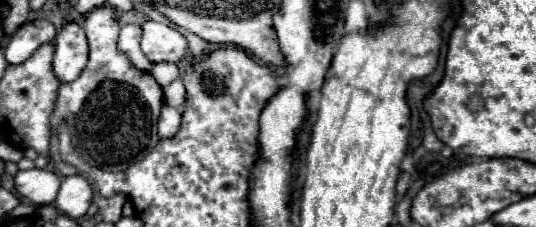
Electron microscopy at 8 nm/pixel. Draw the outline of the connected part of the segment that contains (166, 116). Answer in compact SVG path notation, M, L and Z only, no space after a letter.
M163 104L161 116L159 116L159 138L173 138L181 126L181 114L177 108L171 108Z

